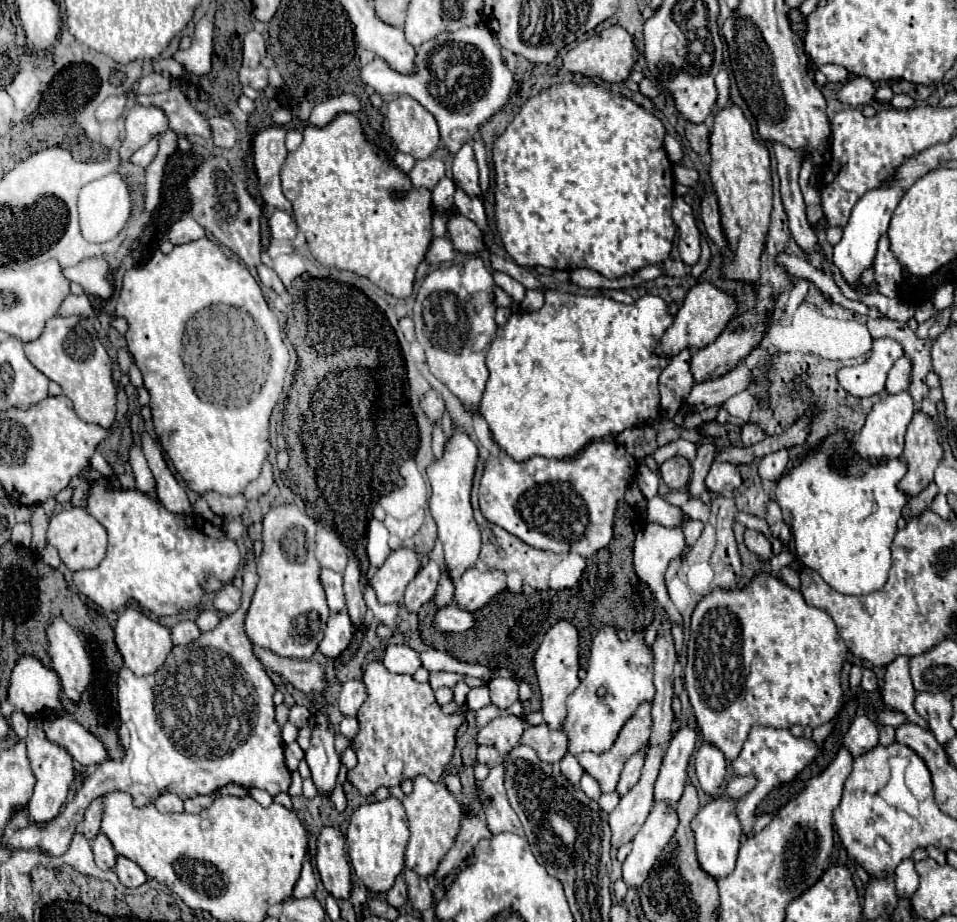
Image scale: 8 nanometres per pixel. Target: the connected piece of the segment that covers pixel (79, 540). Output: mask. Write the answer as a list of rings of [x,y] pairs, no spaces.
[[[72,507],[68,511],[52,515],[48,525],[48,543],[58,549],[62,563],[70,571],[82,571],[82,569],[96,569],[102,563],[102,559],[106,557],[108,535],[102,523],[96,517],[92,517],[86,509]]]

